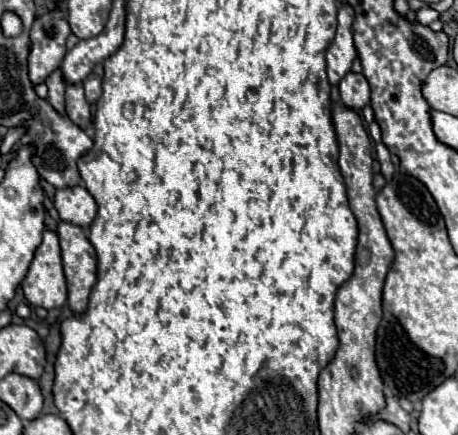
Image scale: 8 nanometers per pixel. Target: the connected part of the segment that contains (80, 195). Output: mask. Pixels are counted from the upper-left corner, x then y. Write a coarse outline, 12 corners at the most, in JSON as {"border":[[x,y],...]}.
{"border":[[81,185],[57,189],[63,221],[89,227],[95,199]]}

